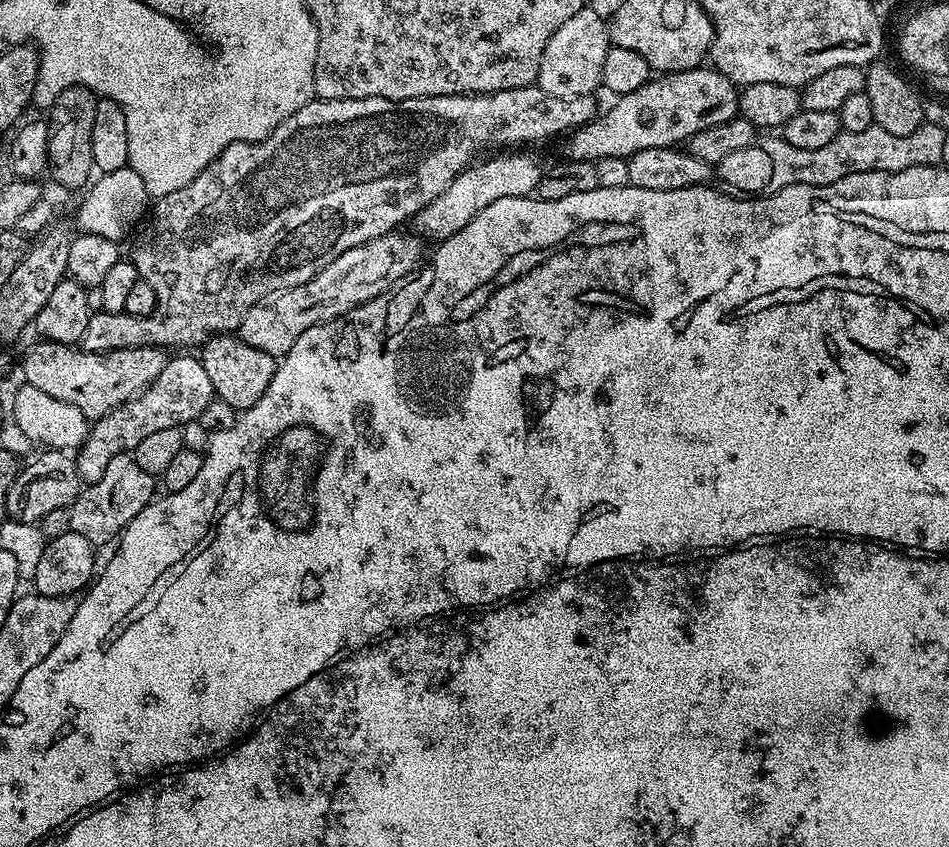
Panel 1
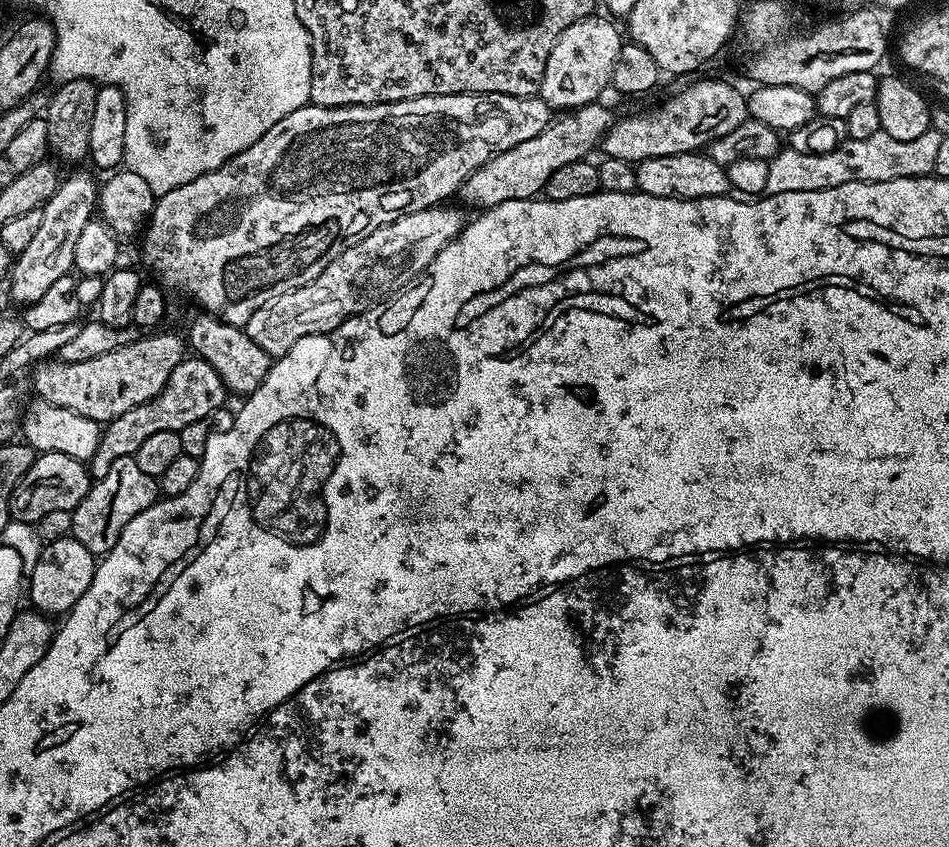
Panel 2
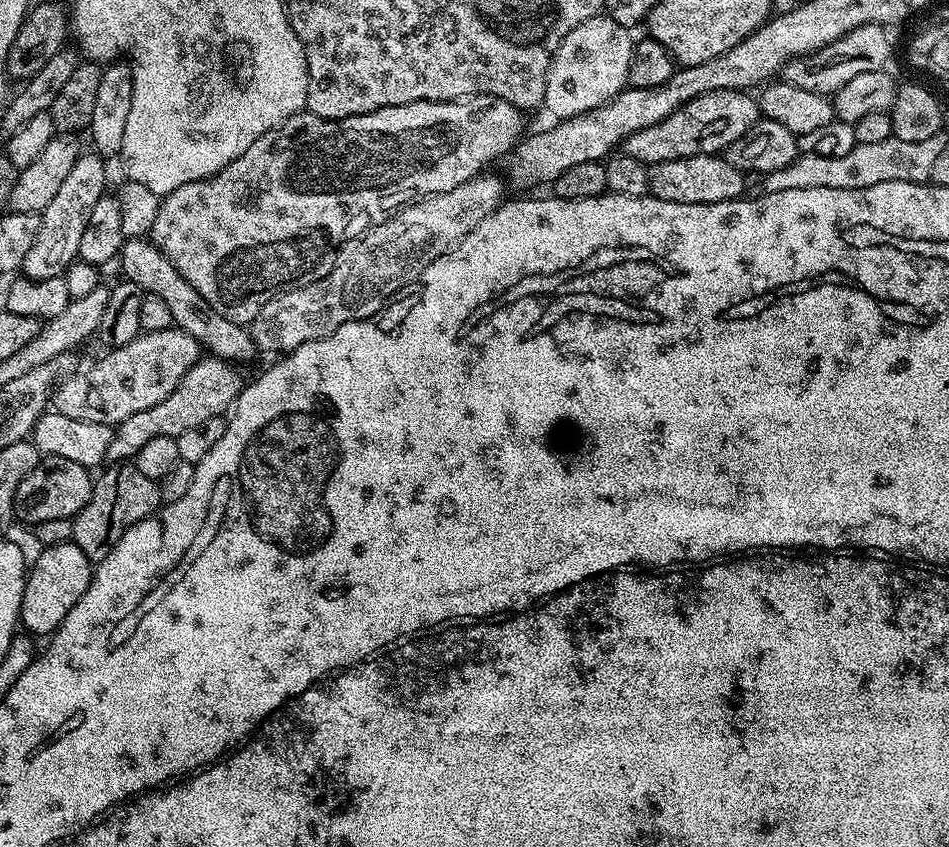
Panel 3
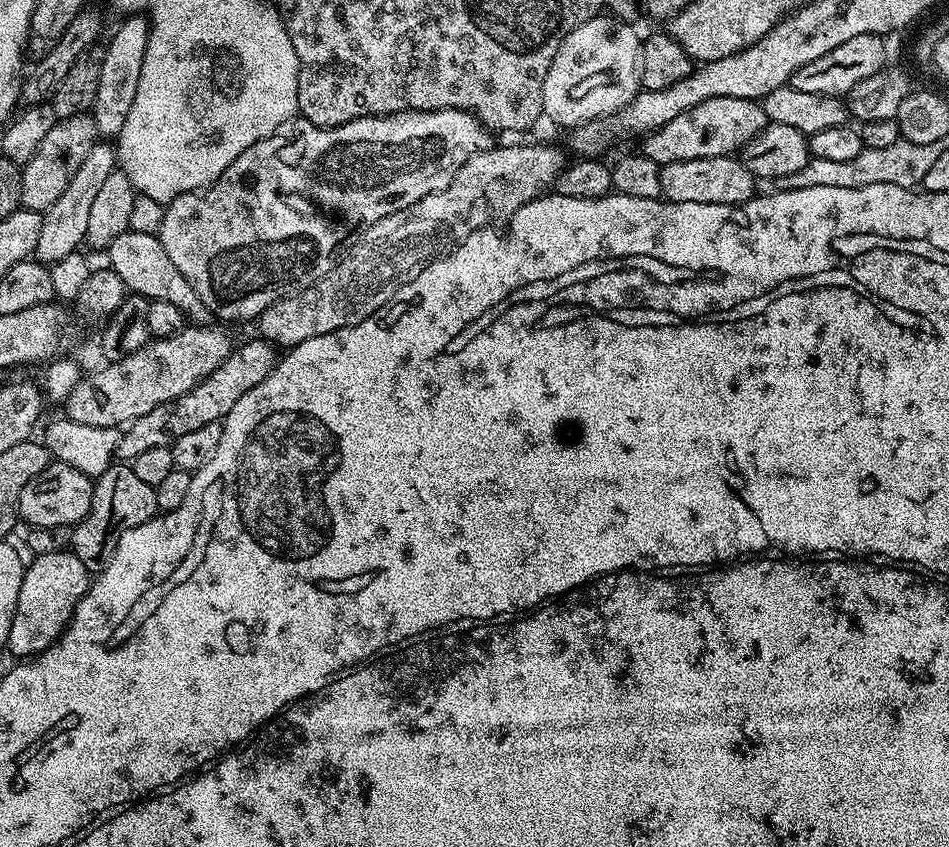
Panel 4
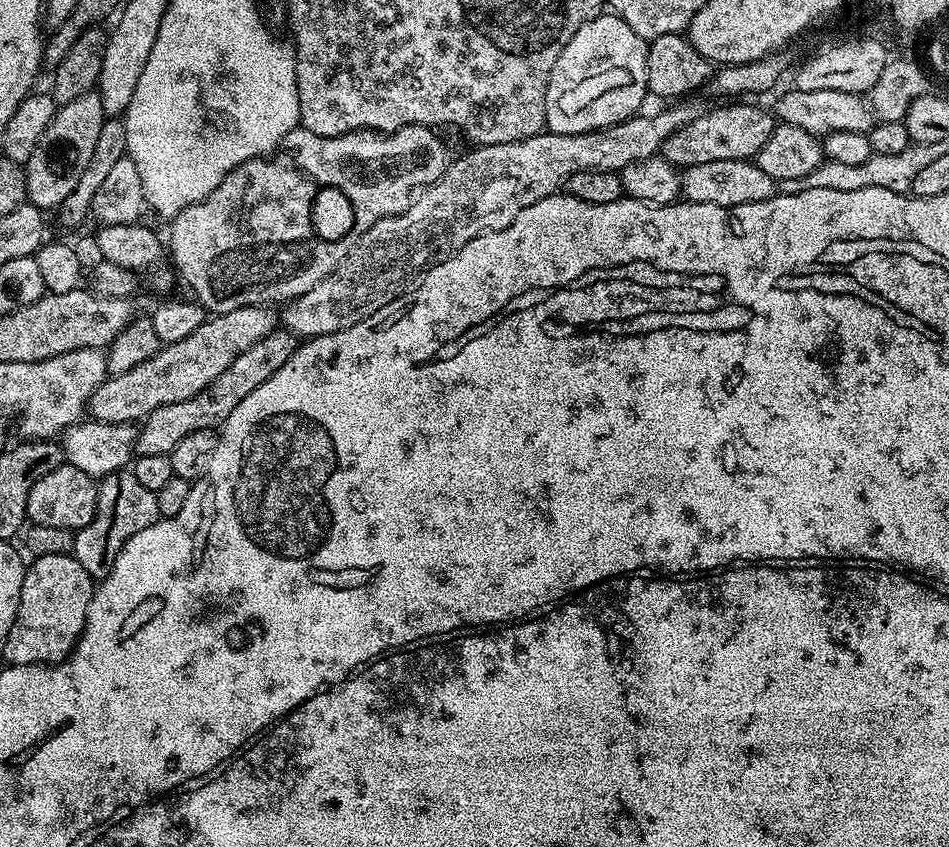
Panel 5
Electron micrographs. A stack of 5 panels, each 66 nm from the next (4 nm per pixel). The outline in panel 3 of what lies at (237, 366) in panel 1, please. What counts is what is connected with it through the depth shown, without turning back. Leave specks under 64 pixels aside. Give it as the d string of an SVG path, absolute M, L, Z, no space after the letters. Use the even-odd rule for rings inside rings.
M128 238L120 248L118 265L124 273L123 279L134 282L143 292L158 294L162 302L172 315L172 323L177 328L181 328L186 334L190 334L198 341L201 349L205 353L211 354L217 360L227 360L229 362L241 362L248 360L252 355L257 355L258 349L252 340L252 333L245 325L230 322L230 318L222 318L218 310L214 310L204 301L202 294L178 274L178 270L163 256L148 238Z

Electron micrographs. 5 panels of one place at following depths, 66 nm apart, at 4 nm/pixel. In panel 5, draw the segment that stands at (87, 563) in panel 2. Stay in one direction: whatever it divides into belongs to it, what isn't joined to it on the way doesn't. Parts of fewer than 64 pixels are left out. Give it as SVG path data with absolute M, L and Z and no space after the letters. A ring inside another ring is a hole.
M46 554L37 556L24 569L22 594L18 602L18 614L8 631L8 637L2 642L5 661L8 664L58 664L65 660L80 641L82 630L86 626L86 610L94 591L94 581L76 560L75 555Z

